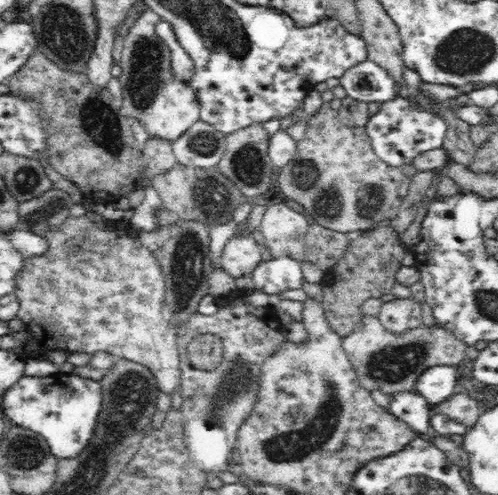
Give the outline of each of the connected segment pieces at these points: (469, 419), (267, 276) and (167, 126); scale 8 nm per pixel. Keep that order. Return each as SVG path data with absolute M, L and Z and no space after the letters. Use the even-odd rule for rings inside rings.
M457 391L450 398L437 404L438 412L448 418L464 423L468 428L473 427L478 420L482 410L480 402L471 398L465 391Z
M280 257L263 261L251 273L255 291L277 294L289 288L302 288L305 280L300 262L295 258Z
M145 7L144 14L134 22L123 39L121 52L122 113L124 116L136 116L144 123L150 138L160 138L174 142L183 136L200 119L200 104L186 79L178 78L171 65L171 50L164 39L156 33L156 25L163 18L150 8Z

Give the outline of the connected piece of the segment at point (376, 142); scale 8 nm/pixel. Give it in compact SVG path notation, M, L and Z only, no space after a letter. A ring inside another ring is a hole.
M397 97L382 103L380 111L370 116L365 130L371 140L371 147L384 163L402 166L415 163L420 154L441 148L448 128L437 114L412 106L405 97Z

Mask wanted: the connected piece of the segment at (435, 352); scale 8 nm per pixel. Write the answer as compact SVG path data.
M363 315L354 330L343 337L341 346L350 358L361 387L393 395L400 391L415 391L419 376L432 366L458 365L464 360L467 344L438 324L433 327L422 324L396 334L389 331L377 315Z

